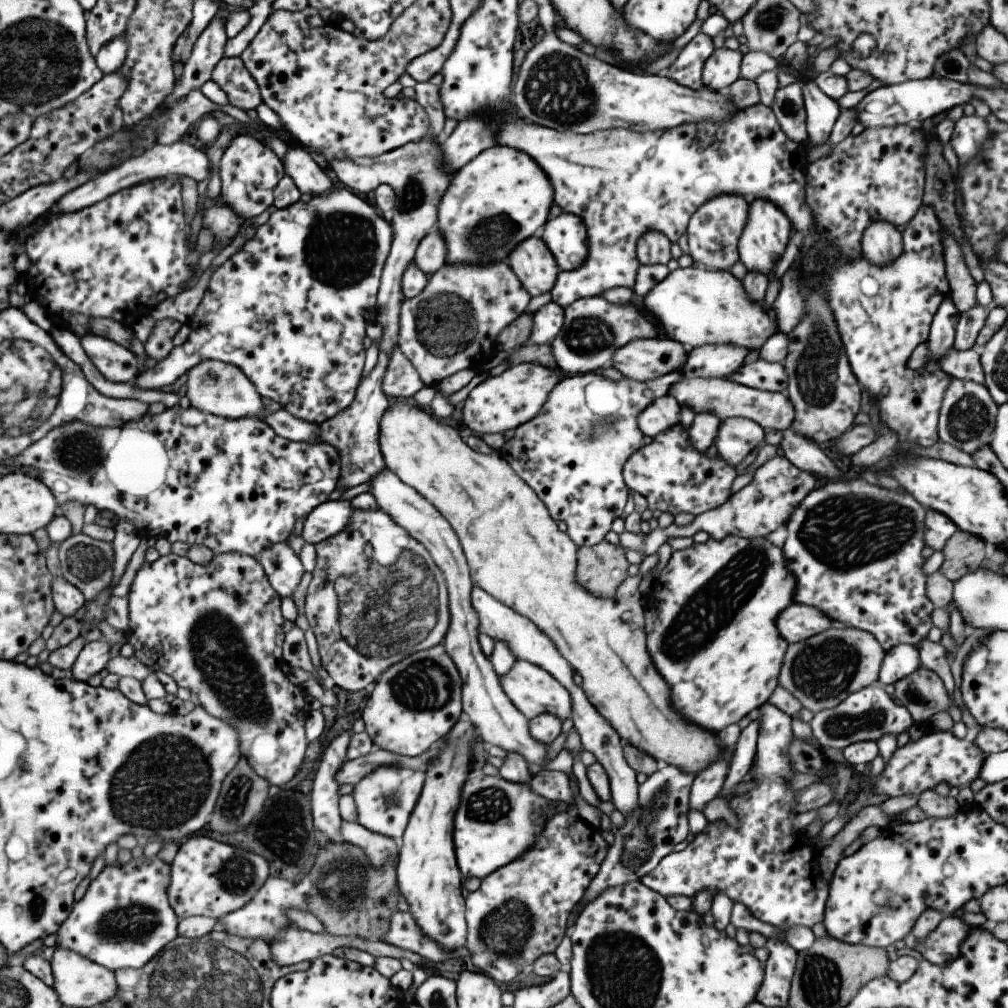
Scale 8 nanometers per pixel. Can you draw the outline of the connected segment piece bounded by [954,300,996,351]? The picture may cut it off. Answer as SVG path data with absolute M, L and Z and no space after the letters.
M996 302L987 307L974 306L967 312L959 314L958 325L956 326L954 349L958 351L966 351L973 348L976 338L986 323L986 318L990 311L996 307Z

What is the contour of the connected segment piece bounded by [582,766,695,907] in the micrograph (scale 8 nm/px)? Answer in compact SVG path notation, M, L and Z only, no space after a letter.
M668 766L654 772L639 786L638 806L624 816L624 824L614 834L614 843L609 845L606 858L584 894L584 907L606 888L640 881L674 851L676 844L686 840L689 833L688 813L691 810L690 790L694 777L694 774L686 774L676 766Z

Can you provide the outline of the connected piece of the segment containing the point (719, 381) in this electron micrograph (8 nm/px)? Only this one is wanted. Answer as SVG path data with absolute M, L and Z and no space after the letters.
M680 378L672 384L668 395L676 398L680 407L686 406L696 414L710 412L716 414L720 421L729 417L743 417L756 422L765 432L787 430L794 422L794 404L786 393L760 391L726 378Z

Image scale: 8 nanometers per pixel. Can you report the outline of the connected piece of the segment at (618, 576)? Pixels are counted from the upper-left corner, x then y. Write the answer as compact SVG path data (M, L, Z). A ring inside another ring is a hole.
M604 540L595 546L578 548L574 580L598 598L614 598L618 586L626 580L626 551Z

